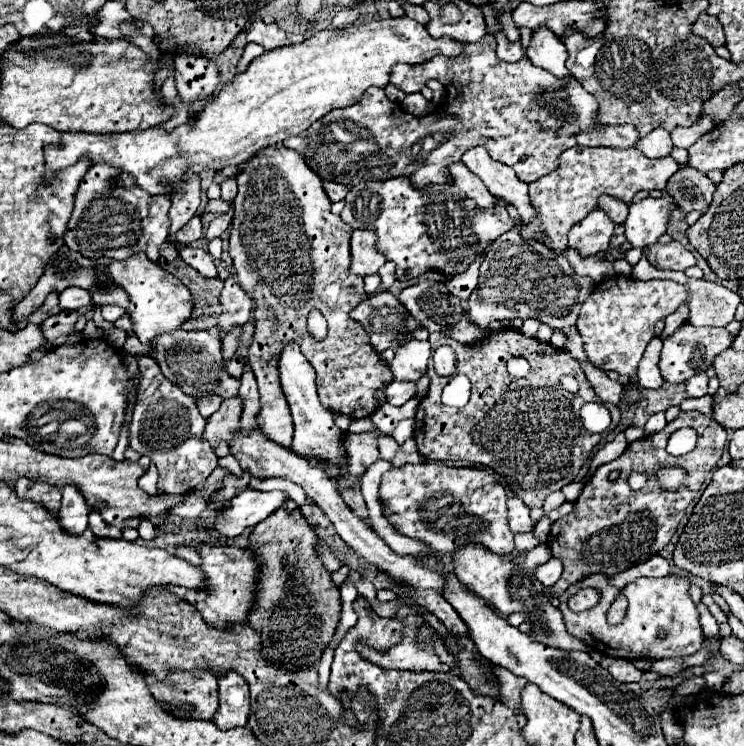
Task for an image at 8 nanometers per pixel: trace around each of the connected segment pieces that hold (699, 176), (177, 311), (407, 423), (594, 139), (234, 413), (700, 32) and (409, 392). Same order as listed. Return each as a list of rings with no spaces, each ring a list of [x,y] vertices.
[[[682,166],[666,184],[666,192],[674,198],[674,204],[684,212],[706,212],[712,202],[716,186],[714,182],[692,166]]]
[[[144,252],[122,262],[110,262],[108,274],[130,296],[128,314],[134,324],[132,330],[140,342],[150,344],[154,336],[182,328],[182,324],[192,316],[192,296],[188,288],[176,276],[168,274],[164,268],[150,262],[148,256],[144,256]]]
[[[402,420],[398,424],[398,428],[394,430],[394,438],[396,438],[398,444],[402,444],[408,438],[412,438],[412,434],[414,434],[414,420]]]
[[[600,126],[588,132],[576,132],[580,146],[610,146],[610,148],[630,148],[638,140],[634,126]]]
[[[232,396],[232,400],[222,400],[222,406],[206,420],[204,440],[216,446],[218,442],[228,442],[232,434],[240,428],[242,414],[242,398]]]
[[[702,12],[702,14],[698,16],[698,20],[696,20],[694,26],[692,26],[692,32],[694,32],[696,36],[706,38],[714,48],[726,44],[726,36],[724,36],[724,30],[720,28],[720,22],[718,22],[714,16],[708,16],[706,12]]]
[[[392,382],[388,384],[388,390],[386,390],[386,398],[388,398],[388,404],[392,406],[402,406],[406,400],[410,400],[414,396],[414,382]]]

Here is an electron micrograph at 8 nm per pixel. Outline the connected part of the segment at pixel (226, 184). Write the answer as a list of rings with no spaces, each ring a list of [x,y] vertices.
[[[232,176],[232,178],[224,180],[224,182],[220,184],[220,188],[222,188],[222,198],[224,198],[224,200],[232,200],[232,198],[236,196],[236,192],[238,192],[238,186],[236,186],[236,176]]]

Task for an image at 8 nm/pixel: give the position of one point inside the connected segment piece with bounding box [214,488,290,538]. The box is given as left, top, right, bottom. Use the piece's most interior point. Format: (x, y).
(251, 506)

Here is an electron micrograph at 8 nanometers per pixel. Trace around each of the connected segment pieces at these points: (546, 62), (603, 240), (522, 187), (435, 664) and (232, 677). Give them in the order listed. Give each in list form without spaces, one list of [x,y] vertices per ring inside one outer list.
[[[548,28],[534,30],[532,42],[528,46],[528,54],[526,56],[532,60],[532,64],[552,72],[560,80],[574,78],[570,74],[570,70],[564,66],[566,56],[568,56],[566,46]]]
[[[596,208],[592,210],[580,224],[576,224],[568,234],[568,244],[576,248],[582,256],[600,254],[608,248],[608,242],[612,238],[614,222],[612,218]]]
[[[480,146],[470,148],[464,152],[462,162],[468,166],[470,172],[474,172],[484,186],[494,194],[502,196],[510,204],[514,204],[520,212],[520,218],[524,224],[536,220],[536,208],[532,208],[528,186],[516,178],[514,170],[502,162],[496,162],[488,156],[488,152]]]
[[[400,606],[400,610],[396,612],[396,616],[406,620],[406,628],[404,628],[404,640],[396,646],[392,646],[388,652],[376,652],[370,650],[368,646],[358,646],[358,652],[382,666],[382,668],[394,668],[394,670],[448,670],[446,664],[438,662],[432,646],[416,646],[416,628],[420,626],[420,622],[424,620],[422,614],[418,614],[414,608],[410,606]]]
[[[228,672],[228,676],[218,676],[218,692],[220,706],[214,716],[214,724],[222,730],[246,726],[250,712],[248,682],[242,676],[236,676],[236,672]]]

